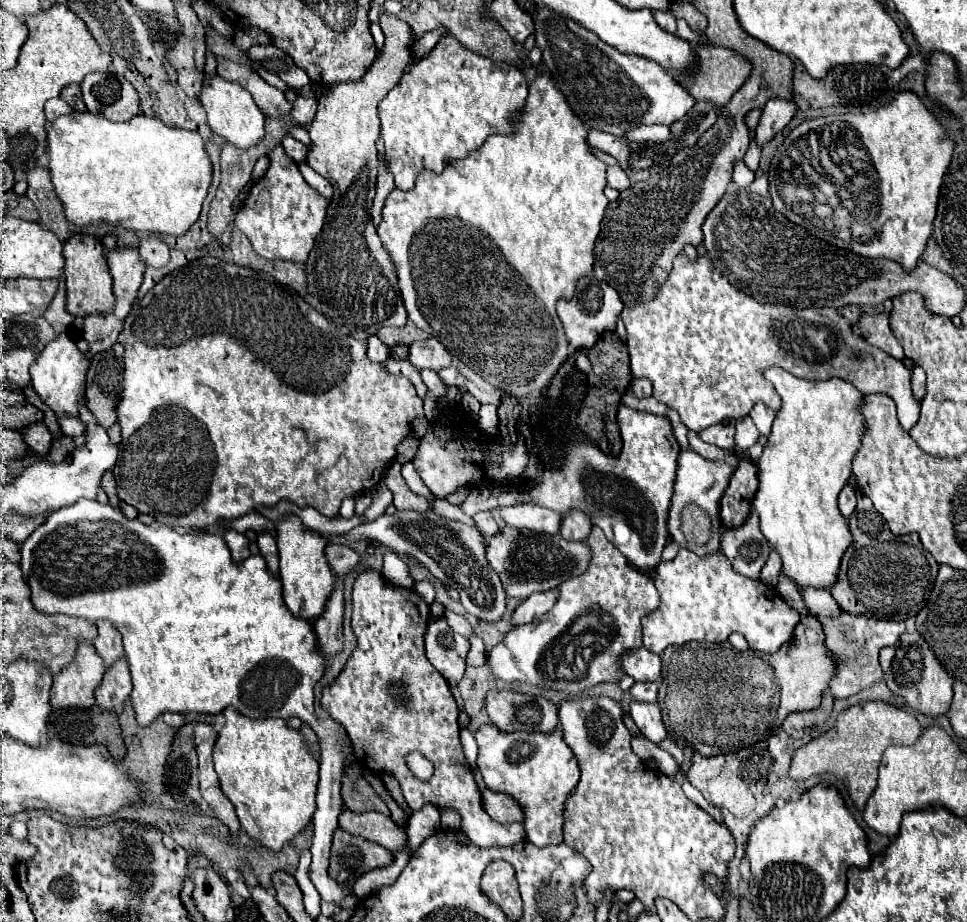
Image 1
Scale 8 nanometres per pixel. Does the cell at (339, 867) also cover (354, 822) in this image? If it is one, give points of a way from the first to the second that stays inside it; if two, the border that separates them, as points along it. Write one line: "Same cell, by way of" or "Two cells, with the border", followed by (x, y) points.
Two cells, with the border (338, 827), (343, 828), (350, 835), (360, 836), (362, 839), (380, 844), (383, 848), (388, 848), (394, 855)

